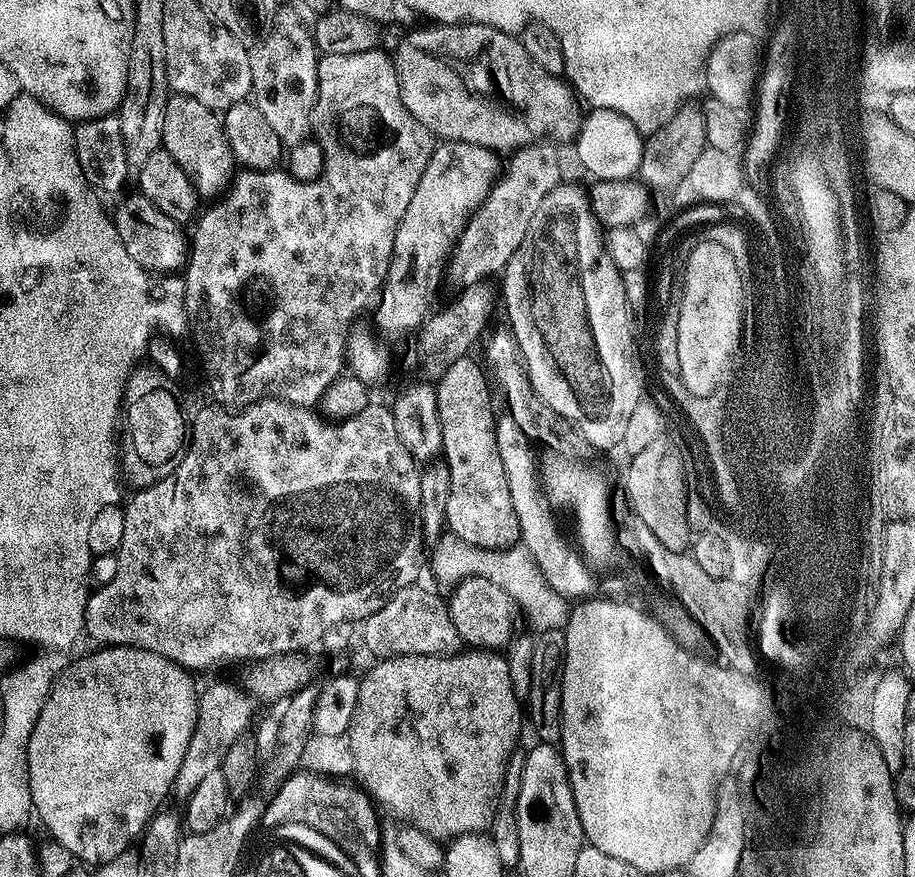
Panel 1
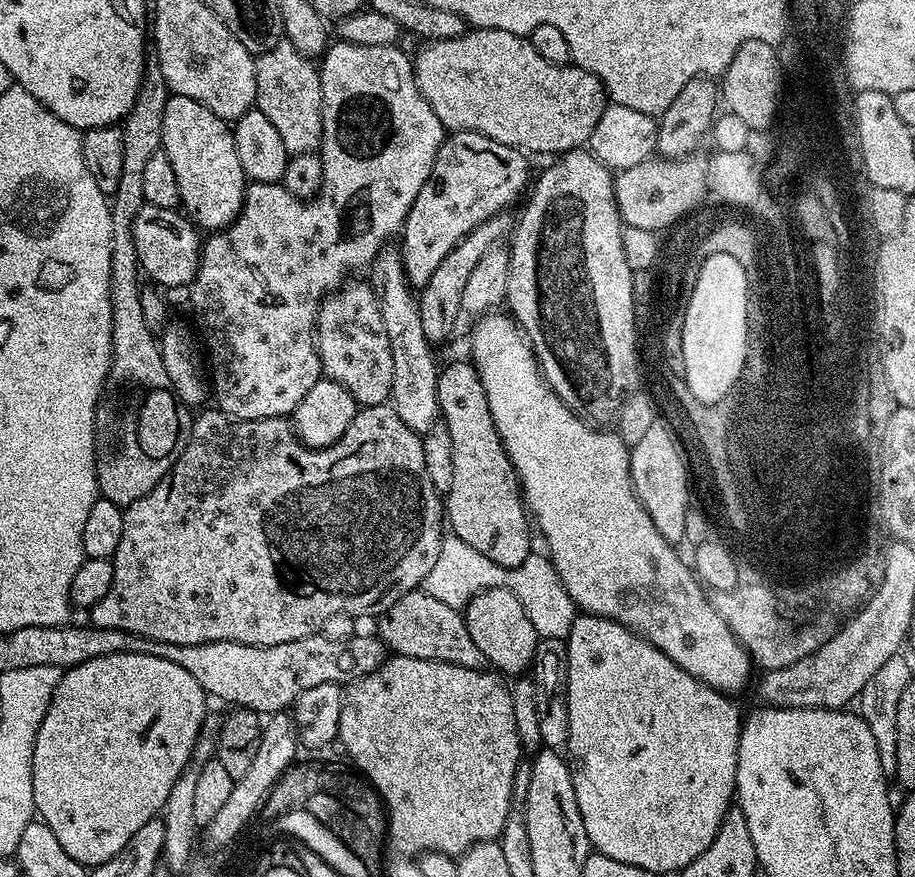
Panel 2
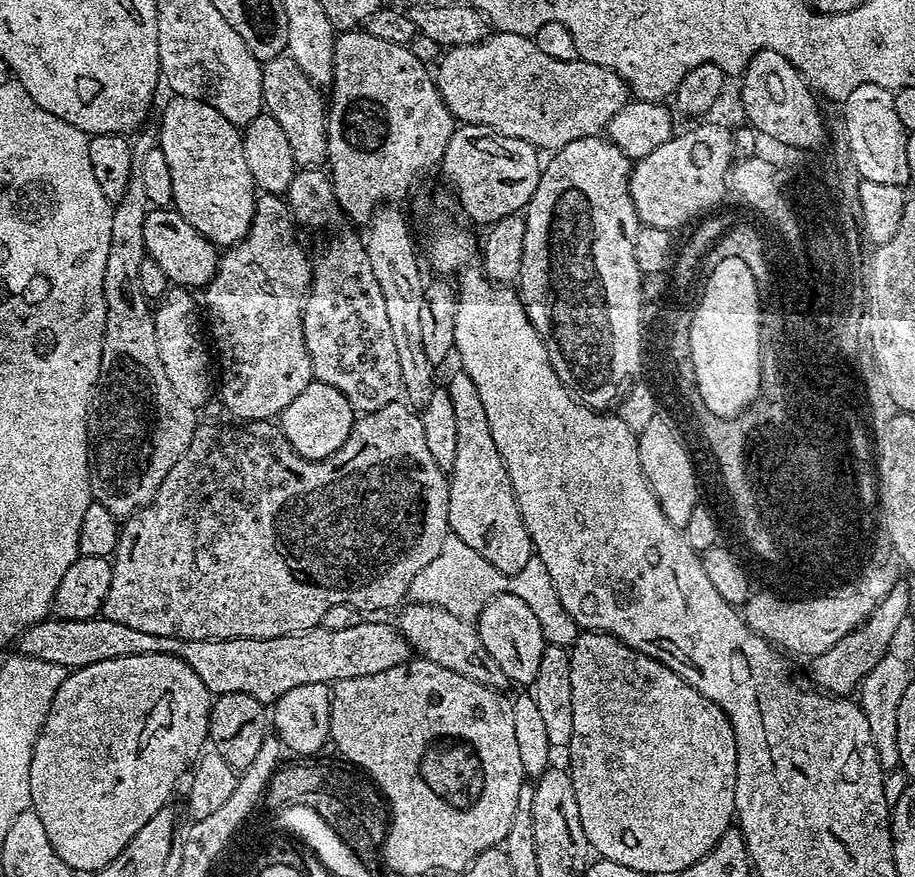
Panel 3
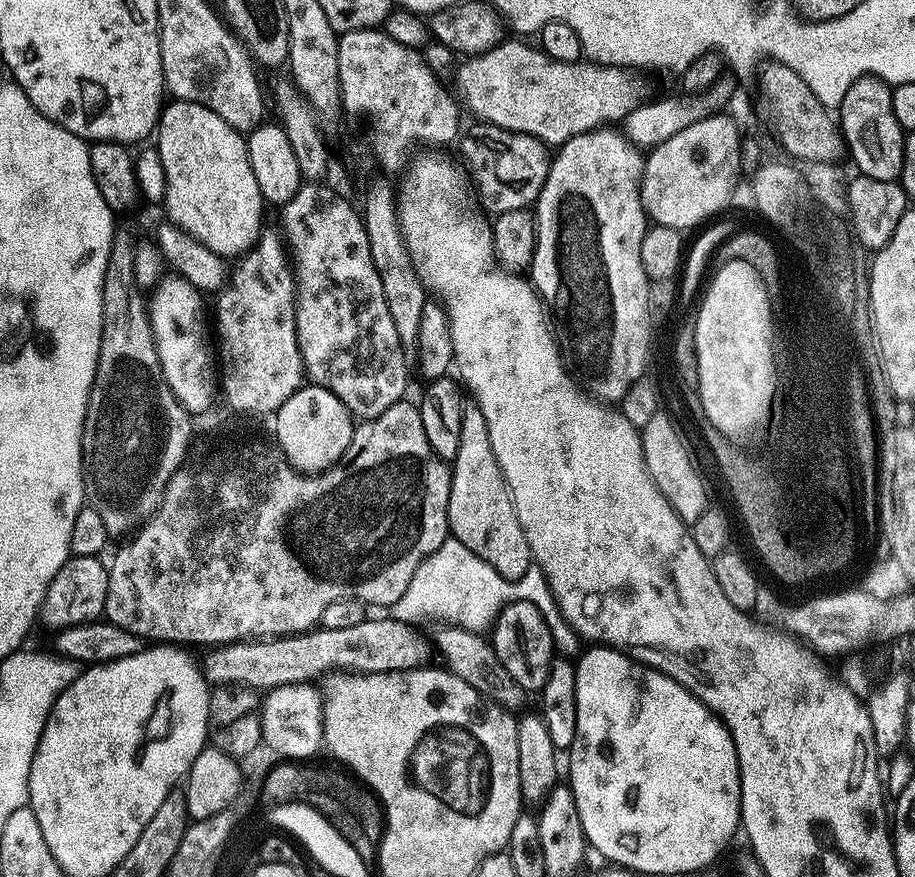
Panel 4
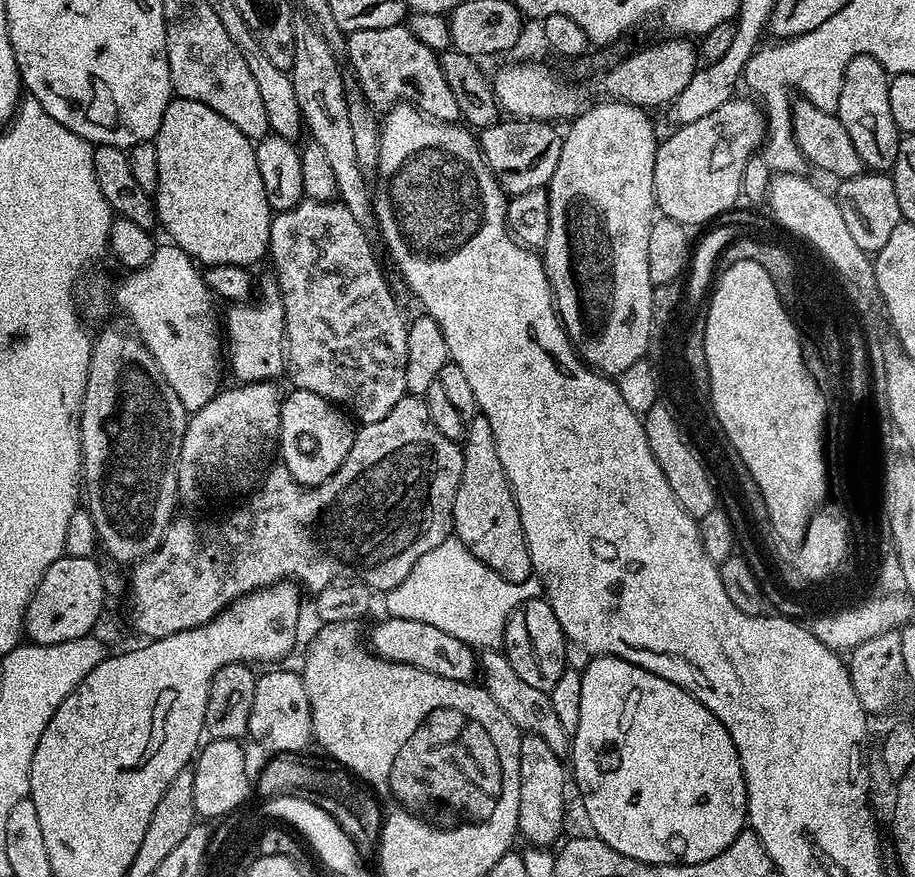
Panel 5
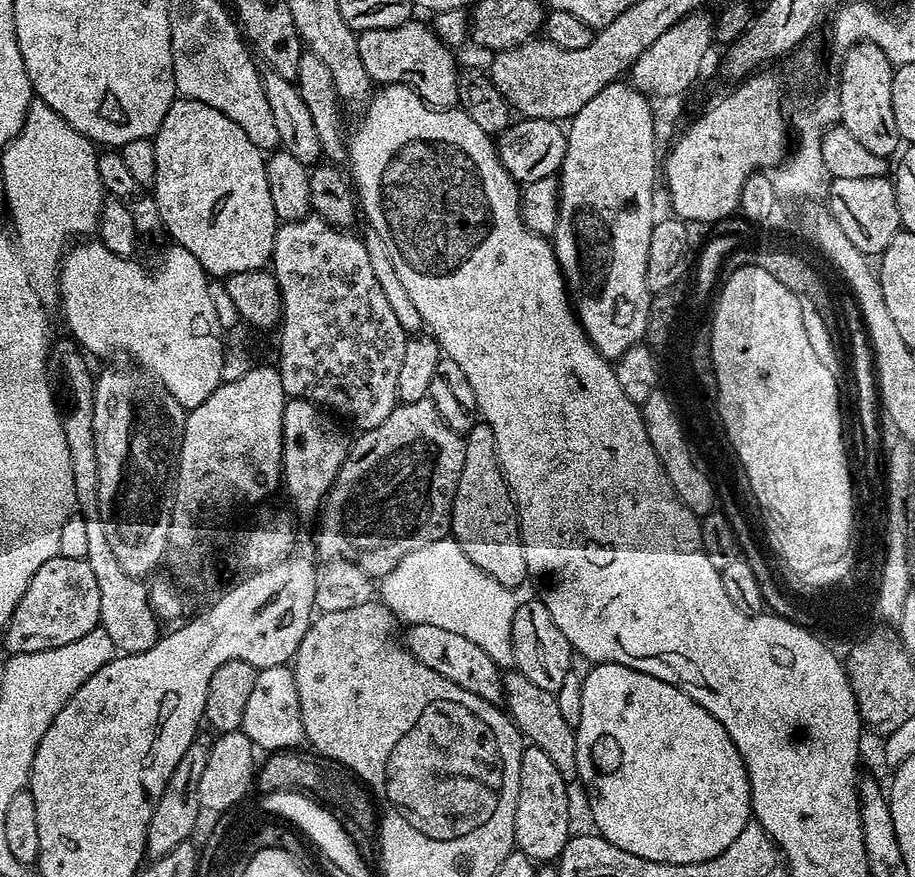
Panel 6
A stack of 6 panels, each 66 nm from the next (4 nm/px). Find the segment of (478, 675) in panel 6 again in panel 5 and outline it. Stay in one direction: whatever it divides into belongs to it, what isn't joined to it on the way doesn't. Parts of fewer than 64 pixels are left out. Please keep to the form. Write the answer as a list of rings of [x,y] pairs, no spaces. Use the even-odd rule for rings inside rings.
[[[388,616],[381,624],[373,626],[370,648],[383,660],[409,664],[418,670],[426,670],[426,674],[438,674],[438,678],[472,682],[478,676],[478,656],[474,649],[454,638],[454,634],[446,634],[446,630],[438,630],[438,626],[430,626],[427,622]]]

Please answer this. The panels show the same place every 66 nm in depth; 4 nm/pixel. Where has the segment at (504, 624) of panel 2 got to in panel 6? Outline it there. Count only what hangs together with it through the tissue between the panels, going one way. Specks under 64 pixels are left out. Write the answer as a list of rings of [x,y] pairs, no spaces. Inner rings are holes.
[[[533,598],[522,606],[518,606],[518,614],[514,614],[512,627],[512,649],[514,650],[515,671],[521,672],[534,686],[547,692],[562,690],[562,682],[566,682],[572,671],[574,655],[570,642],[566,642],[566,634],[554,626],[554,618],[550,618],[550,610],[546,610],[543,599]]]

